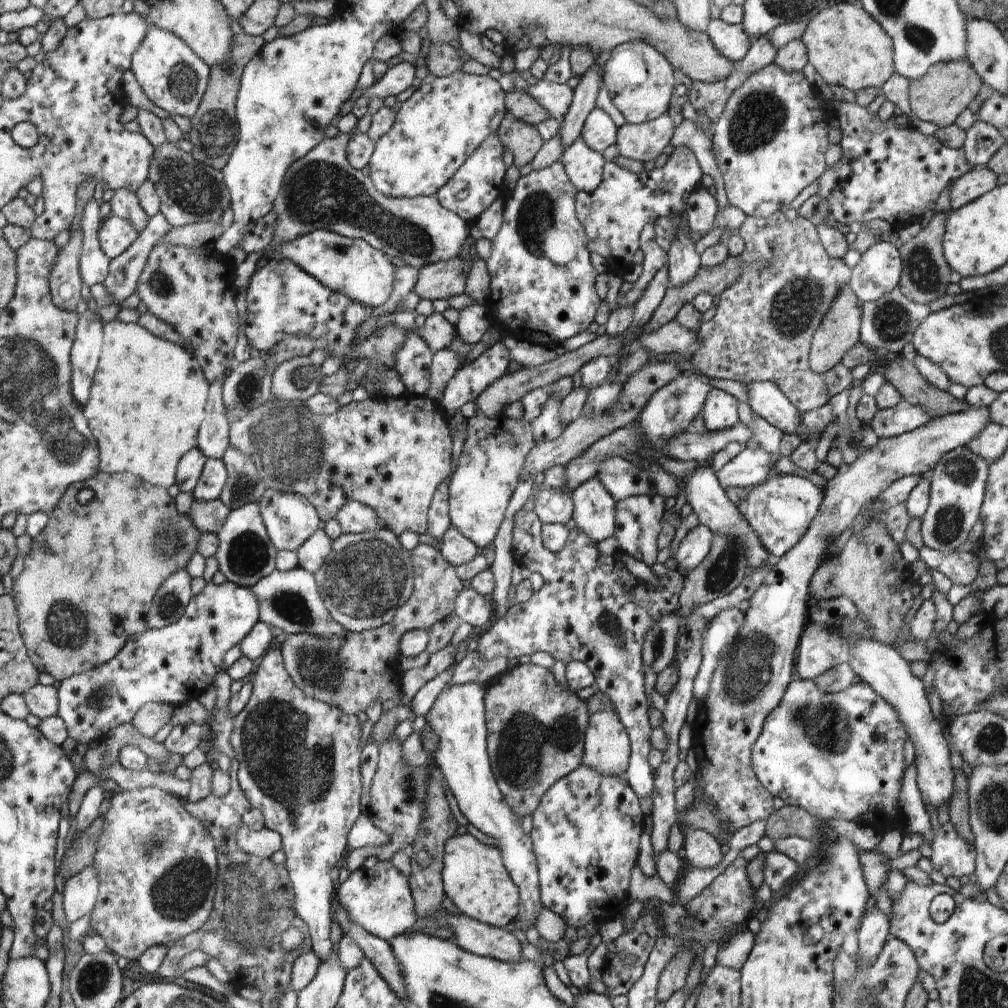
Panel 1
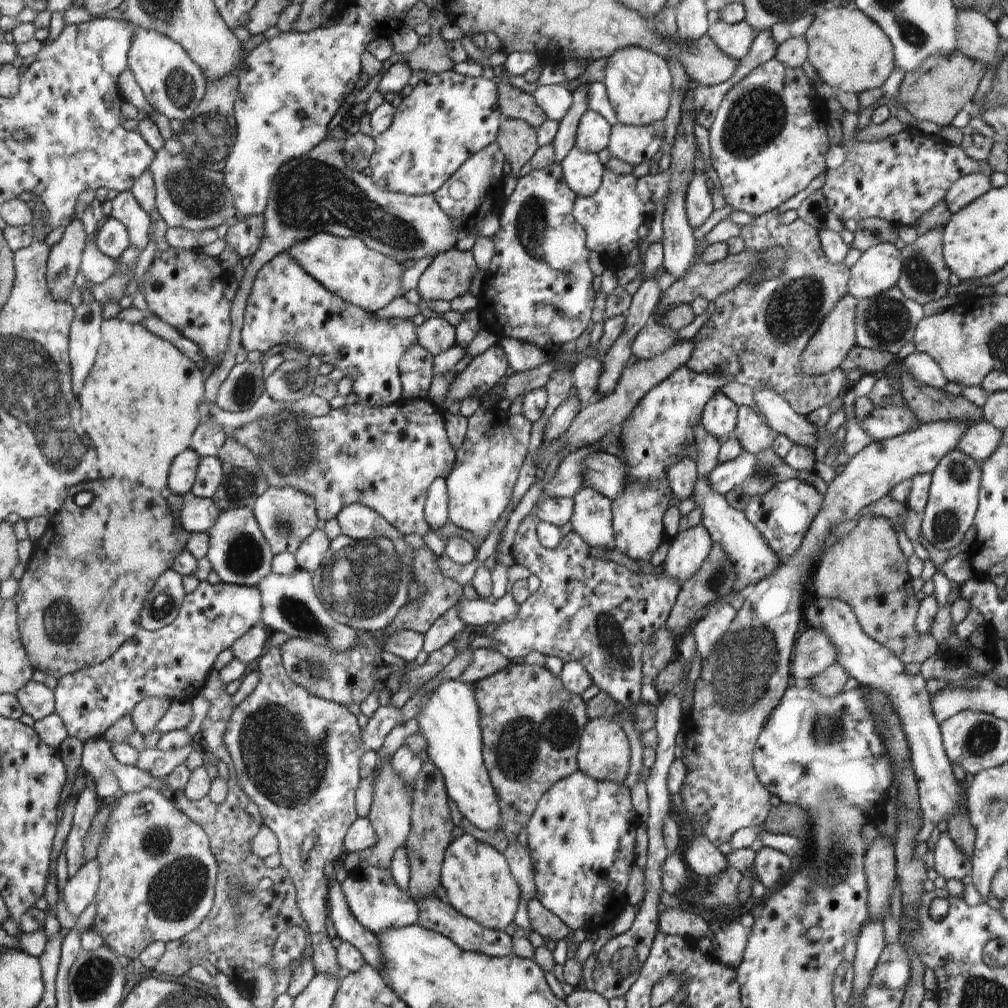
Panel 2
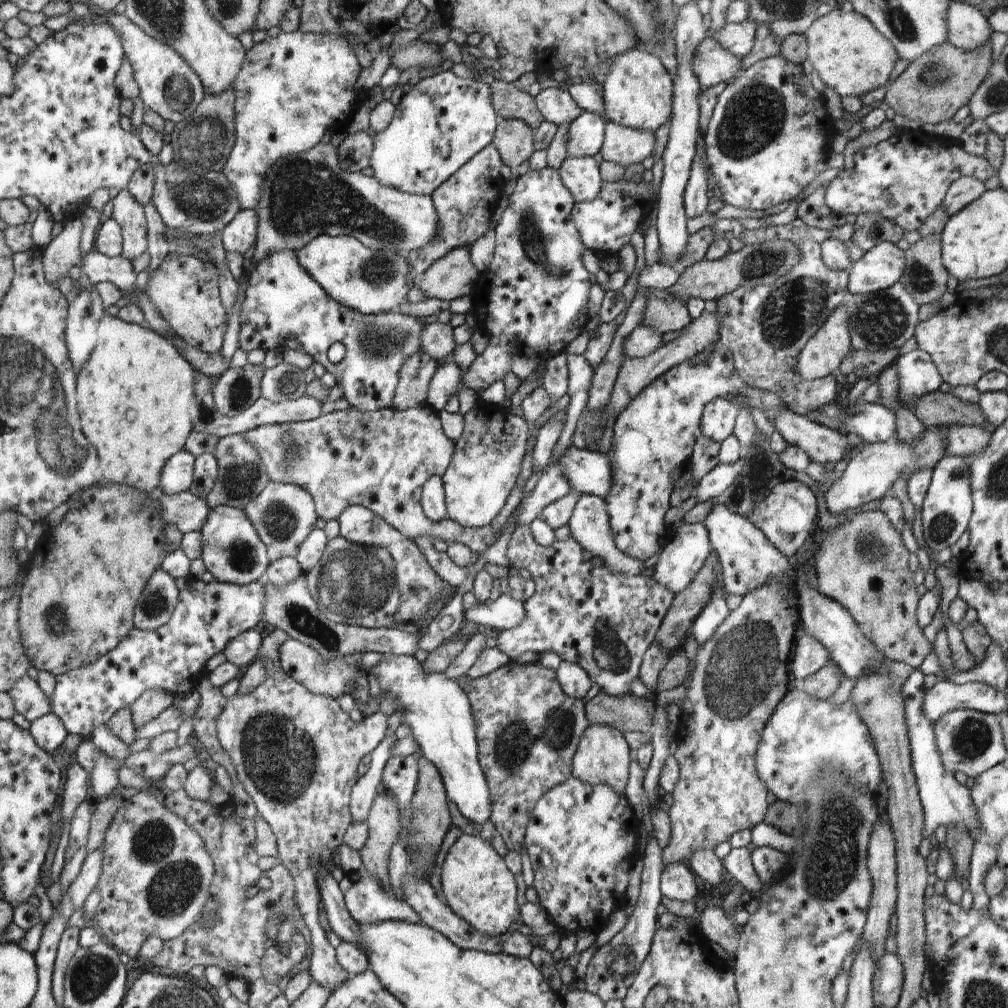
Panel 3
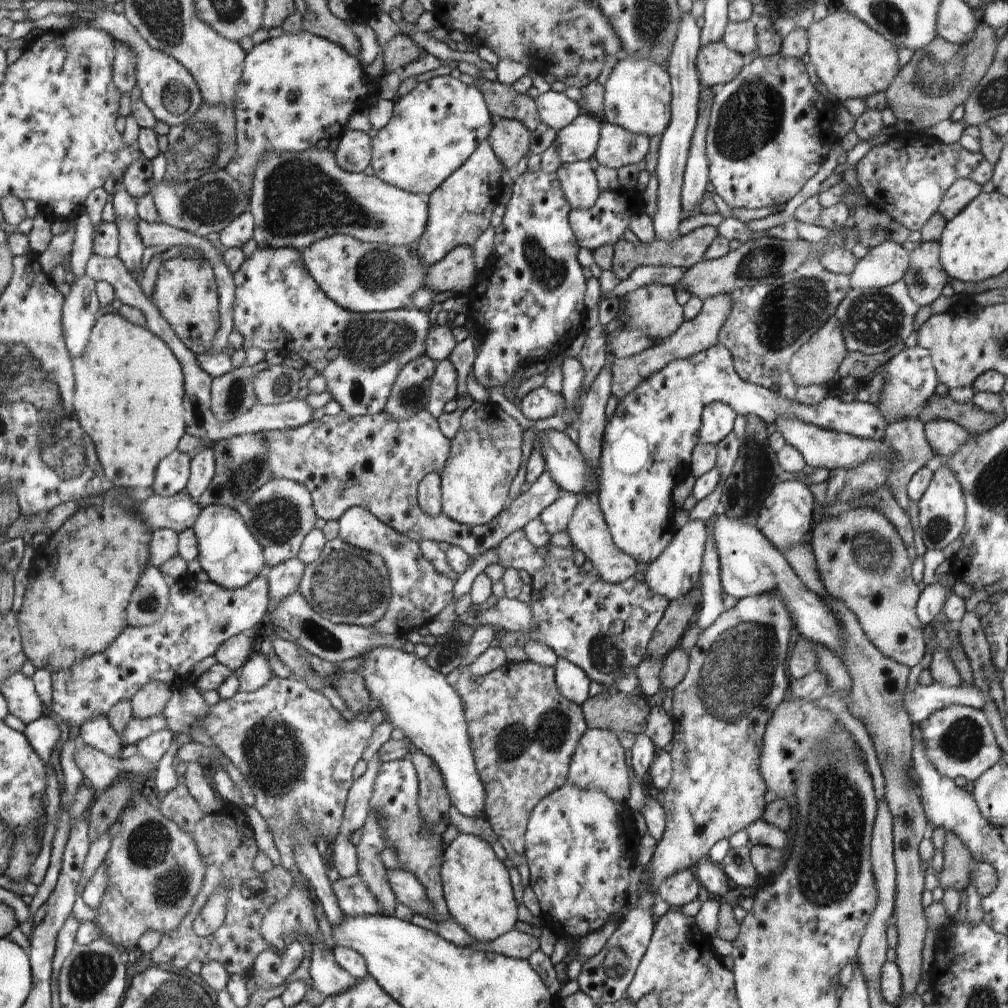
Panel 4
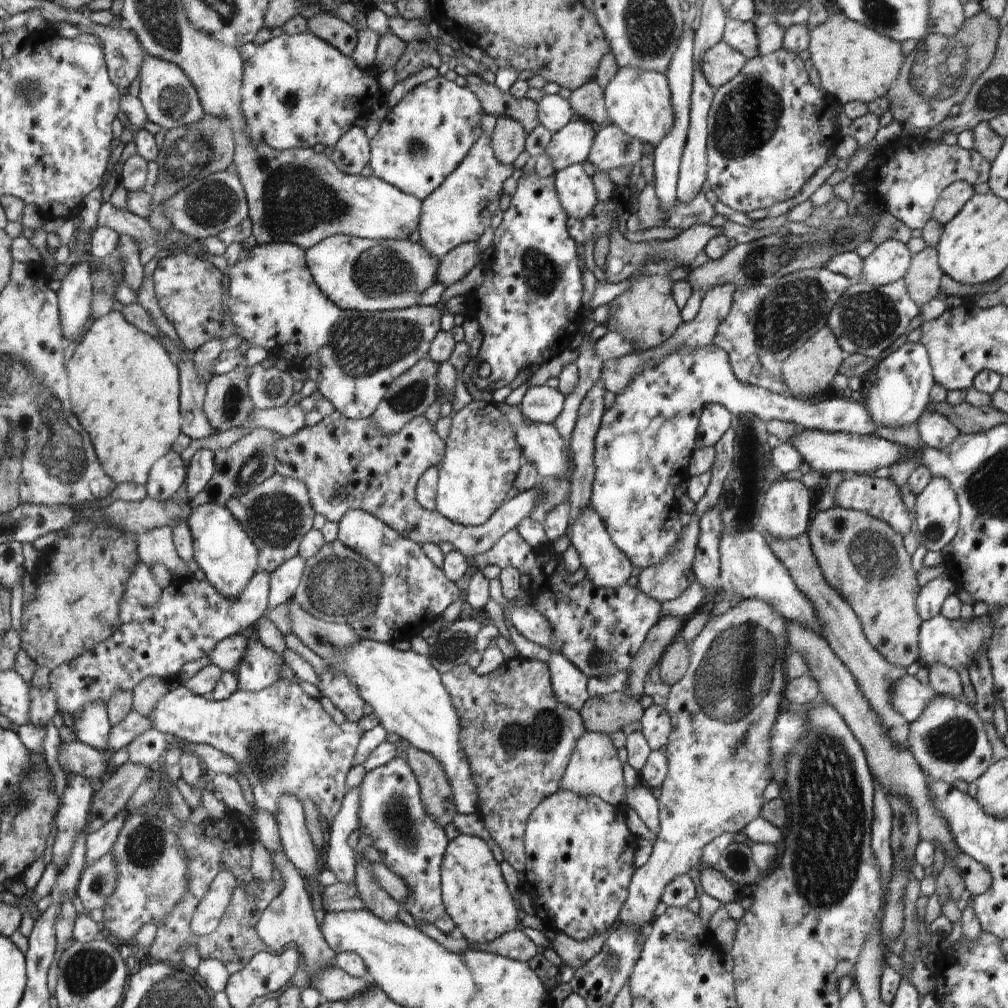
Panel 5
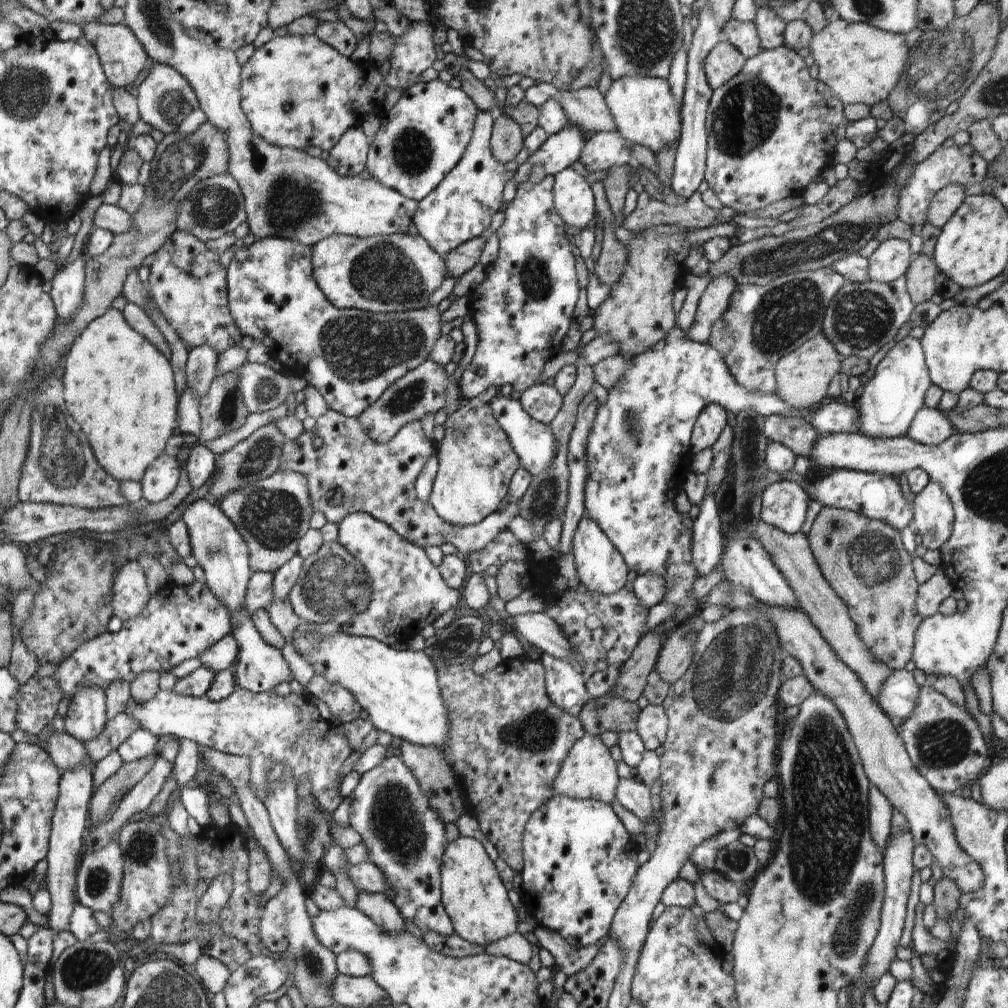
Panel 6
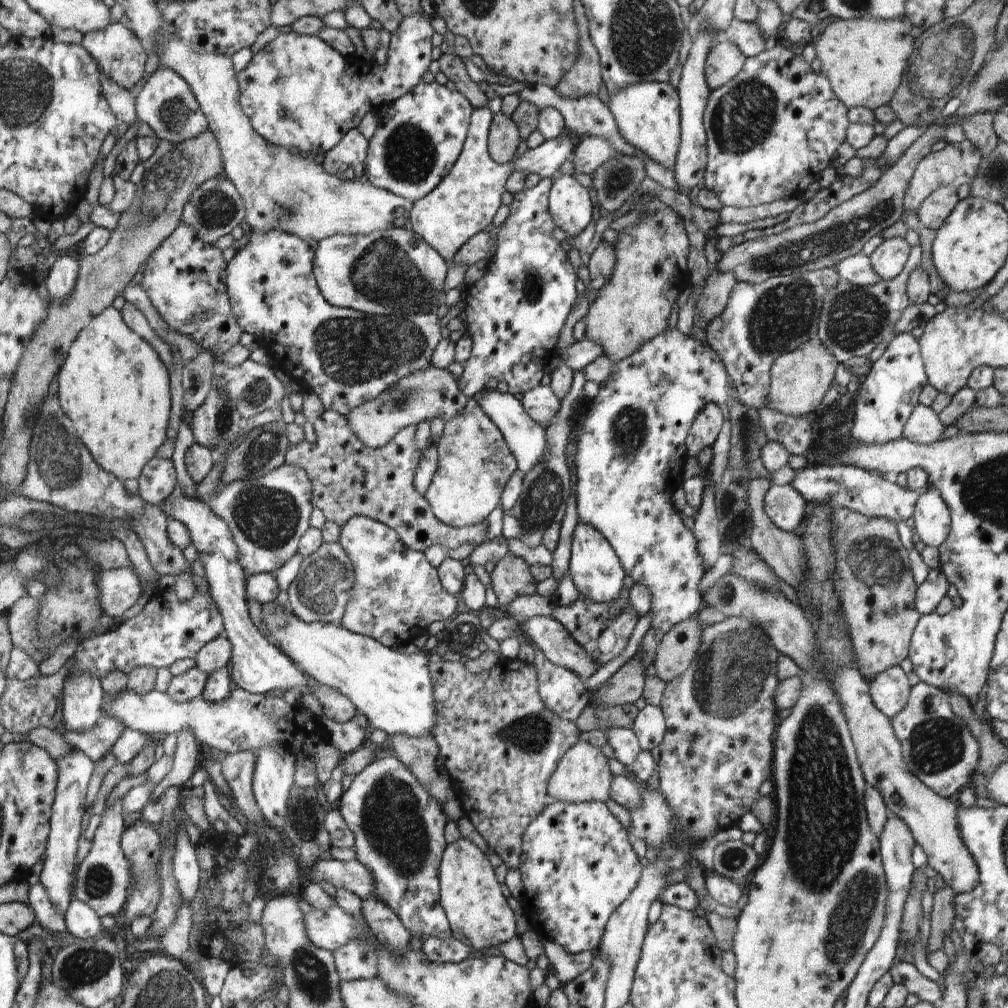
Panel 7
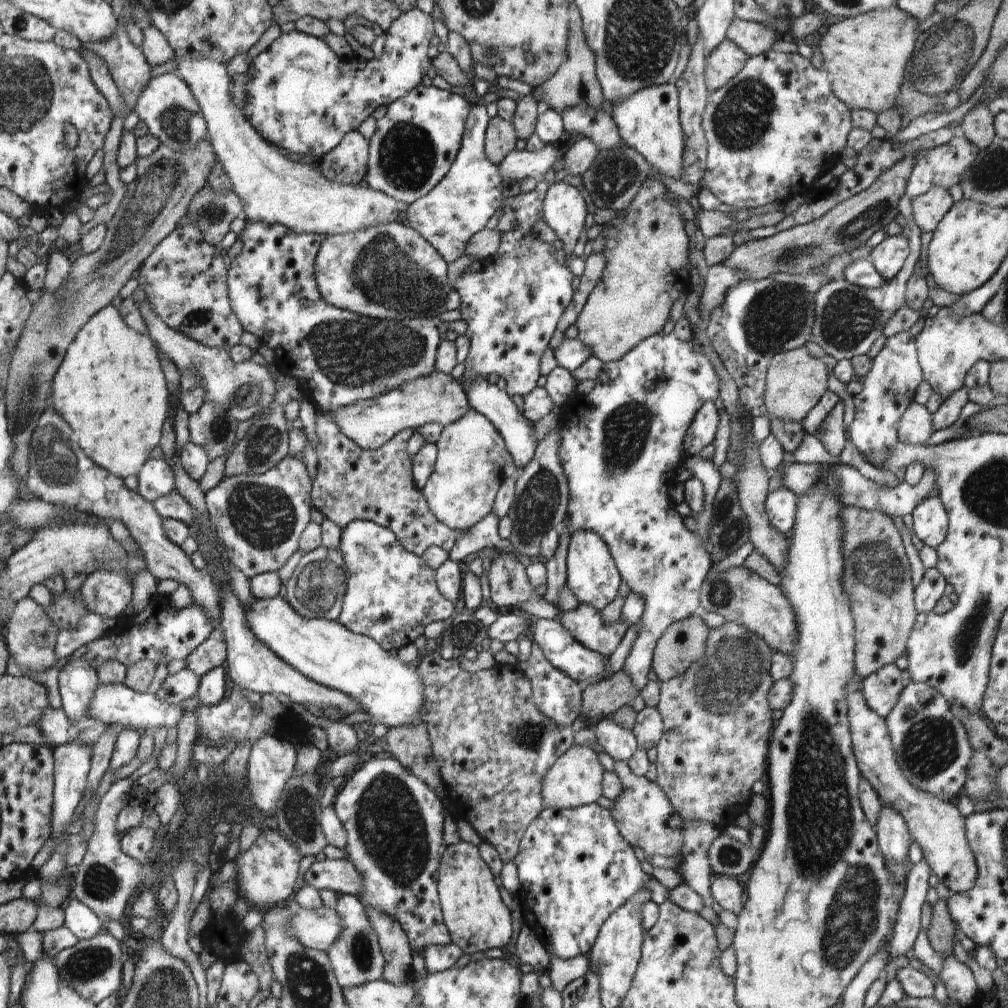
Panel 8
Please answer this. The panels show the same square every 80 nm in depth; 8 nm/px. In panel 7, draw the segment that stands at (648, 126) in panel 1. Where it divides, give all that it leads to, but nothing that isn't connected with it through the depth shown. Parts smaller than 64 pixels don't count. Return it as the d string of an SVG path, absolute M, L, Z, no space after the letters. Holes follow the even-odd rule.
M588 136L576 146L576 152L571 159L576 173L590 174L596 172L604 162L612 162L614 156L620 156L608 140L600 136Z

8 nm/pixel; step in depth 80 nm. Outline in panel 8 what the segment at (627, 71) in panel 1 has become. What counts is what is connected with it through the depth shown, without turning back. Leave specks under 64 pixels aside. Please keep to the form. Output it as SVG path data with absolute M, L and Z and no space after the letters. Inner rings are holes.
M660 84L652 88L640 88L627 100L613 104L612 117L622 141L636 150L656 172L668 178L680 180L683 176L683 157L686 138L683 137L679 112L679 92L675 85Z

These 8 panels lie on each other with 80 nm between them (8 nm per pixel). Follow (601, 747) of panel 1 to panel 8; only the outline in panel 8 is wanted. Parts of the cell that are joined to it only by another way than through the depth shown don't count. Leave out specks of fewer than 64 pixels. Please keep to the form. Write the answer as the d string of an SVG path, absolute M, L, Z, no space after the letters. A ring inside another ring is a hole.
M574 745L569 751L564 752L551 772L547 775L543 784L544 808L556 806L556 808L579 808L596 803L602 795L602 776L604 766L600 764L598 753L590 747Z

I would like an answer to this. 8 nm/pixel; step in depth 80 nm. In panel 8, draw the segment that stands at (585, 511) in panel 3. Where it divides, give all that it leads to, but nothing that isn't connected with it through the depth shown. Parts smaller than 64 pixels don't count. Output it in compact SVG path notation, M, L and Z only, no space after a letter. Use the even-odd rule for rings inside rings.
M576 530L571 535L566 567L566 585L574 592L579 604L594 605L596 609L602 611L606 604L610 604L618 596L618 586L620 586L622 574L618 574L619 568L610 546L598 533L592 532L592 530Z

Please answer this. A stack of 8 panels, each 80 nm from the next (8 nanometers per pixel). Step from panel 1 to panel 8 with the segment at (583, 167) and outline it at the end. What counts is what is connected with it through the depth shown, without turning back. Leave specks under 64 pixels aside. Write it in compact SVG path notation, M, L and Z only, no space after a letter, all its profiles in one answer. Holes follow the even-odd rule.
M566 182L552 184L544 203L544 222L564 244L567 256L574 256L574 246L584 230L586 204L582 194Z

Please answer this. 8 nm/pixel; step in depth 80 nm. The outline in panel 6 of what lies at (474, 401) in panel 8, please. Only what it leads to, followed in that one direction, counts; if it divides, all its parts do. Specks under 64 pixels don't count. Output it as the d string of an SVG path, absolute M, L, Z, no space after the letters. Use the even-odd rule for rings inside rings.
M496 396L490 400L489 404L492 406L496 417L499 418L504 432L511 438L512 448L515 449L520 460L523 461L523 468L526 468L533 476L540 474L542 470L546 470L554 462L554 456L556 456L556 438L552 434L552 428L533 420L530 414L523 409L519 400L514 400L514 398Z

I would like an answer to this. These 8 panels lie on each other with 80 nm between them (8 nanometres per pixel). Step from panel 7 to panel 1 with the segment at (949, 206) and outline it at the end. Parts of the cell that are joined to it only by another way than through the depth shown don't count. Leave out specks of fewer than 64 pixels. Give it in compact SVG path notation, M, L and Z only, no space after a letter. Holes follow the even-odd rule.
M974 167L963 174L950 190L950 202L952 210L976 200L979 196L990 192L997 182L997 174L986 167Z

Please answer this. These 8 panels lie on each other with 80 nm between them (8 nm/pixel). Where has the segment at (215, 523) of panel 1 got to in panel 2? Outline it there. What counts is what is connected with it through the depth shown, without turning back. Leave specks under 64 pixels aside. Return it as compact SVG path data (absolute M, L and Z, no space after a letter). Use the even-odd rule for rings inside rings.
M191 492L182 495L181 502L180 516L176 521L181 522L189 533L206 533L221 511L211 498L198 498Z

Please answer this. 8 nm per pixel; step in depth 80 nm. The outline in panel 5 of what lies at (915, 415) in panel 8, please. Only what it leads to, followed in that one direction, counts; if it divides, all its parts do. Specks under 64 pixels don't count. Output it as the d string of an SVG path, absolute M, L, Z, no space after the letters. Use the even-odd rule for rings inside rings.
M925 411L916 424L918 424L920 442L928 448L942 450L960 436L958 428L938 412Z

